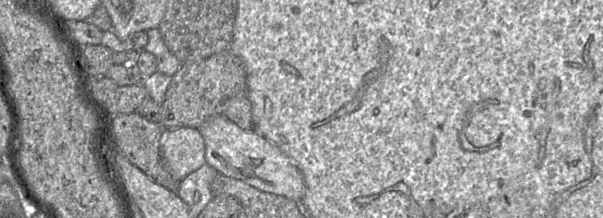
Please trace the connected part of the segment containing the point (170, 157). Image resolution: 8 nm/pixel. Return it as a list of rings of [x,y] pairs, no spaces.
[[[196,128],[163,129],[160,154],[165,169],[178,182],[206,163],[204,139]]]

